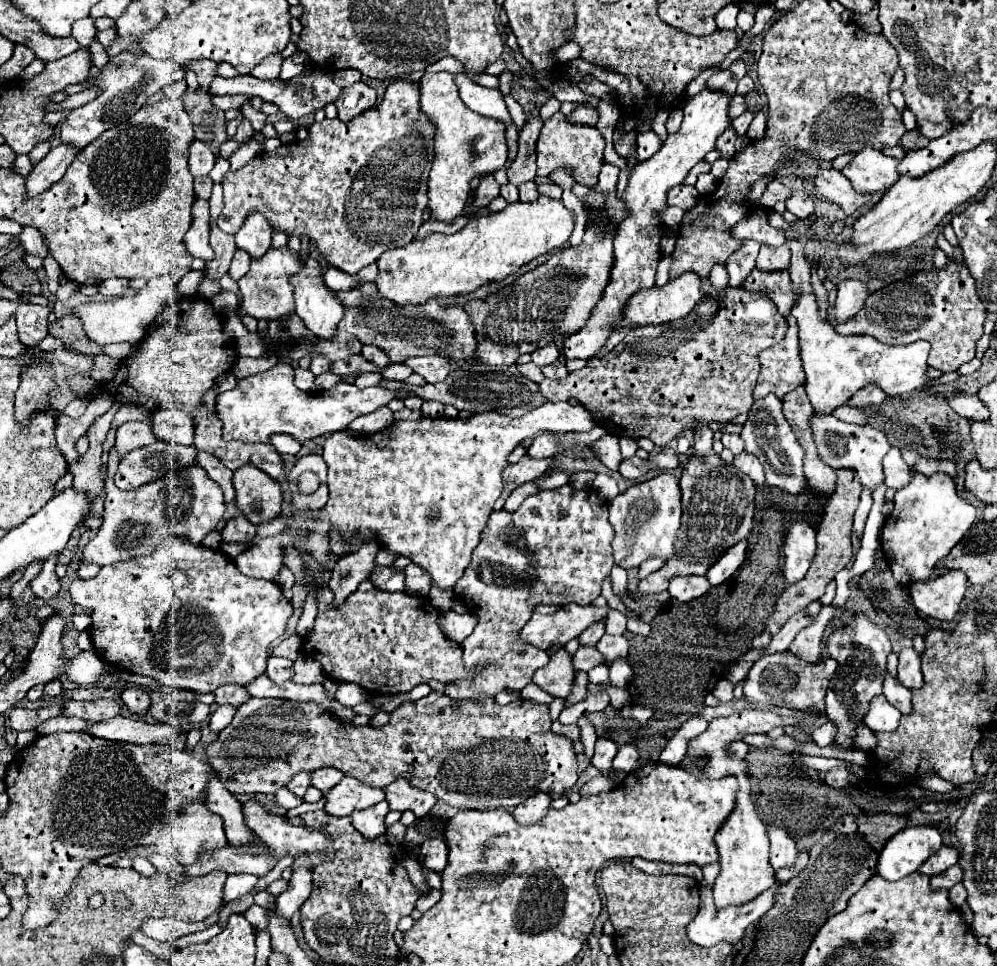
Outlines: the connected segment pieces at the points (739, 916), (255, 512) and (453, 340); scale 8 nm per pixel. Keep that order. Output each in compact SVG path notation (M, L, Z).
M775 884L773 888L769 888L765 894L759 894L753 902L747 902L743 906L727 906L725 910L717 910L713 906L711 888L701 888L701 908L699 908L699 914L687 926L689 940L702 947L712 947L719 944L719 942L729 942L729 944L739 942L743 938L745 930L751 926L751 922L759 920L769 910L769 906L773 906L773 900L775 900L775 894L777 894L777 886L779 884Z
M243 464L233 472L233 488L237 492L237 508L255 526L263 520L271 520L279 514L283 502L283 490L277 480L269 478L253 464Z
M373 282L337 292L337 298L345 310L345 316L339 322L337 330L353 334L361 344L379 346L393 360L393 364L401 364L411 356L473 354L473 324L461 306L441 306L437 300L397 306L393 302L387 302Z

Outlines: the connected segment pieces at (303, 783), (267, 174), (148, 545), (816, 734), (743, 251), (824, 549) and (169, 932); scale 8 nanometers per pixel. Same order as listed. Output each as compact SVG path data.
M301 772L301 774L297 774L297 778L293 778L293 782L289 784L289 790L295 796L305 796L309 786L311 786L311 776L307 772Z
M395 80L381 104L353 120L313 122L305 140L263 152L243 168L229 170L221 180L225 208L217 224L235 234L247 214L257 210L275 230L315 240L331 266L357 274L385 250L407 246L423 224L431 162L433 124L419 108L417 84Z
M199 464L185 466L171 476L151 480L151 482L147 482L135 490L119 490L111 478L111 482L105 484L105 490L107 490L107 498L105 498L105 510L103 510L103 524L101 524L97 536L83 548L81 562L95 562L99 566L105 566L105 564L121 562L125 558L151 554L153 546L157 546L163 538L173 536L173 534L185 536L191 542L201 542L211 530L217 528L217 524L225 512L223 492L221 492L219 484L215 480L211 480L207 476L205 468Z
M827 722L827 724L823 724L823 726L819 726L819 728L815 728L813 731L813 742L817 744L817 746L829 746L829 744L833 744L835 742L835 738L837 738L837 726L831 722Z
M743 240L743 246L729 256L727 270L729 270L729 284L731 286L743 286L745 278L749 276L749 270L755 268L757 252L759 252L759 242Z
M839 470L837 472L837 490L835 494L829 498L829 504L825 508L825 516L817 528L817 538L819 538L819 546L817 546L817 554L811 562L809 572L795 584L787 586L775 600L775 610L771 612L771 616L765 622L765 632L769 634L777 634L781 630L781 626L801 608L805 608L807 604L819 600L825 594L825 586L835 578L835 574L845 568L851 560L853 560L853 548L851 548L851 532L853 532L853 514L859 506L859 494L861 494L861 484L859 478L855 476L853 470Z
M217 912L211 914L207 920L203 922L193 922L193 924L187 924L187 922L179 922L175 918L147 918L143 920L141 924L141 932L145 936L151 936L155 940L175 940L183 934L189 934L189 932L197 932L197 930L203 930L203 928L209 928L217 922Z

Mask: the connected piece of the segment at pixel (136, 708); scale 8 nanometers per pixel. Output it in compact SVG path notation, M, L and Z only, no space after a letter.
M129 686L121 692L123 702L127 704L127 708L139 716L139 718L149 718L149 694L137 686Z

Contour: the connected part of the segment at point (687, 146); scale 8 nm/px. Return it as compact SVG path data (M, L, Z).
M703 90L697 96L687 98L687 102L683 106L685 118L683 118L679 132L667 136L663 146L649 160L629 166L627 160L621 158L613 150L613 132L621 111L613 101L600 101L597 108L599 120L596 128L606 142L605 162L615 164L619 170L629 172L627 188L623 192L623 196L619 198L625 204L625 220L619 224L615 240L613 240L615 262L611 268L609 282L607 282L599 302L595 304L595 308L589 316L589 322L577 334L573 334L565 340L565 356L567 358L585 358L587 360L587 358L593 358L595 354L599 354L603 350L603 346L607 344L609 336L621 328L623 310L625 310L625 304L629 302L629 298L637 290L649 288L655 284L655 270L657 270L657 264L661 258L661 238L663 238L663 228L665 228L665 224L661 220L661 212L669 208L667 192L673 186L683 184L689 170L699 160L703 160L707 152L711 152L715 148L717 136L731 124L731 120L727 118L729 102L731 102L729 96L725 96L721 92L711 92L711 90Z

